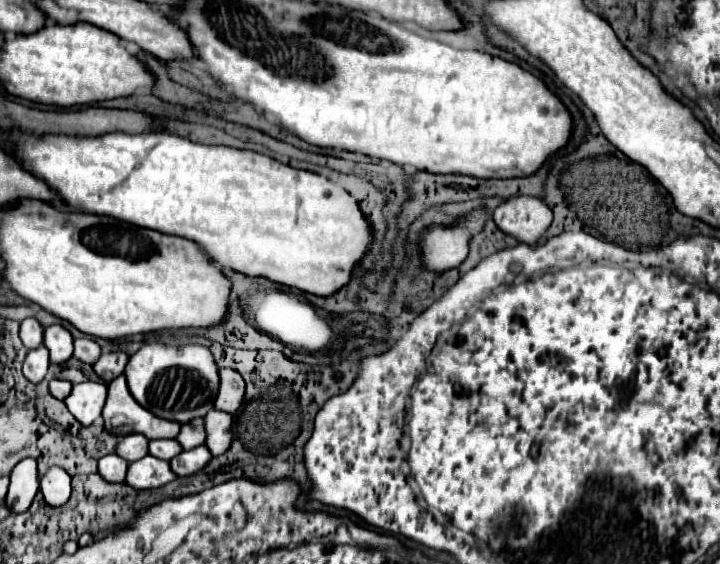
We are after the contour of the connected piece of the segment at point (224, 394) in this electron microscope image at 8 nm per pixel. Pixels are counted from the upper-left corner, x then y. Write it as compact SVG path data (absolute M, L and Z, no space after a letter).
M219 367L219 393L215 399L215 409L225 413L235 413L243 401L245 381L231 367Z

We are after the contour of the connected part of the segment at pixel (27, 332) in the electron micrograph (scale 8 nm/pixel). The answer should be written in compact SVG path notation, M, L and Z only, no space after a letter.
M29 317L21 321L21 341L27 349L35 349L43 343L43 327L37 319Z

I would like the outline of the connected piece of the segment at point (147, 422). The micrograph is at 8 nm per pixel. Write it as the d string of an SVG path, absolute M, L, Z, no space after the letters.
M119 375L109 385L109 395L103 407L105 428L115 435L140 433L147 439L175 439L181 425L165 421L143 409L127 389L125 375Z

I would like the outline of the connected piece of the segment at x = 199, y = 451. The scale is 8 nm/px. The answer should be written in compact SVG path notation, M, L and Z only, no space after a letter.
M199 445L199 447L193 447L189 451L181 451L177 457L173 457L169 461L169 465L171 465L175 475L185 477L185 475L191 475L191 473L203 469L203 465L207 465L209 459L211 459L209 449L205 445Z

